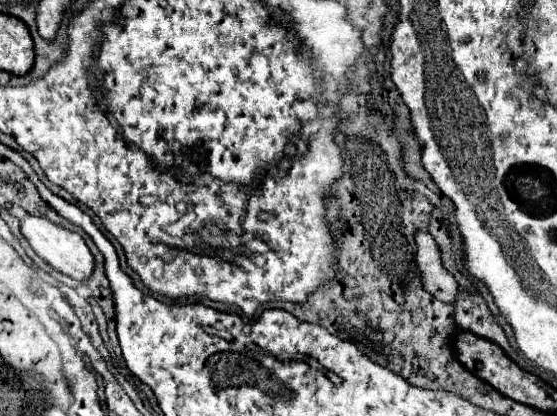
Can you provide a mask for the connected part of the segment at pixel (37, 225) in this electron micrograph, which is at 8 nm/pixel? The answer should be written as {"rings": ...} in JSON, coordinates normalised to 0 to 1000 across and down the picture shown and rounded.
{"rings":[[[43,517],[39,565],[50,575],[57,599],[93,637],[93,647],[101,647],[101,651],[108,651],[108,656],[115,656],[115,661],[122,661],[136,675],[158,675],[162,671],[162,661],[169,651],[169,618],[165,618],[158,589],[151,584],[151,575],[140,560],[122,555],[115,546],[104,546],[79,522]]]}

